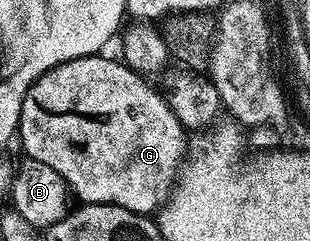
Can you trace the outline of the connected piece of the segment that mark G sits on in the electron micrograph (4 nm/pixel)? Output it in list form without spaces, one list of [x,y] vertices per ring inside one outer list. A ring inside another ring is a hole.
[[[92,54],[89,58],[79,58],[78,60],[70,60],[58,64],[54,68],[50,68],[42,76],[38,76],[38,80],[34,80],[34,84],[26,92],[26,96],[22,100],[22,112],[20,113],[20,125],[18,127],[18,142],[24,145],[24,154],[29,158],[38,160],[42,164],[50,164],[50,168],[54,168],[54,172],[58,172],[58,176],[62,176],[68,183],[71,193],[80,197],[81,203],[87,204],[114,204],[126,208],[135,214],[151,215],[153,212],[159,211],[163,201],[168,197],[170,189],[174,184],[174,177],[178,172],[178,165],[181,163],[182,157],[186,152],[186,131],[184,125],[178,120],[178,116],[174,116],[174,112],[168,107],[163,93],[159,89],[156,90],[151,86],[147,77],[141,76],[123,61],[112,58],[104,58],[100,54]]]

